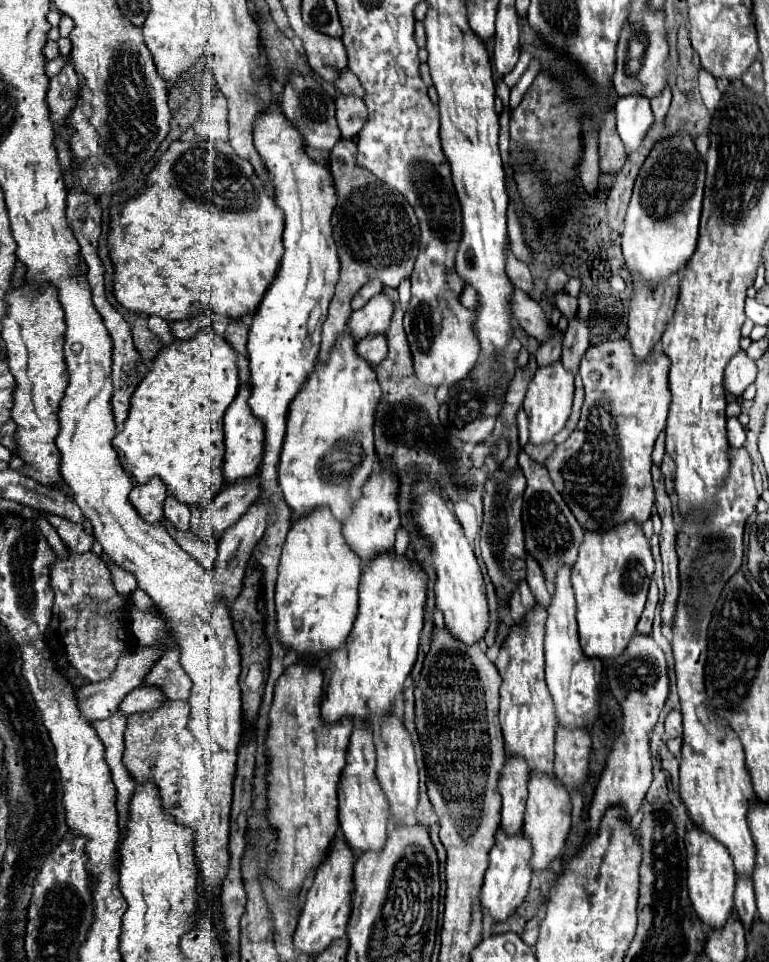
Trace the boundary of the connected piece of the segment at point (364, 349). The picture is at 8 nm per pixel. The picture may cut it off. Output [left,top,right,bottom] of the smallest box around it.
[356,335,388,365]

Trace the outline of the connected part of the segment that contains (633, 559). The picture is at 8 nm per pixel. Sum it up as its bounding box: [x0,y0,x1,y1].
[572,521,654,659]

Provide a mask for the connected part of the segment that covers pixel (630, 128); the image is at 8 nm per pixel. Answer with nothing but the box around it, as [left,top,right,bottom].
[614,95,654,153]

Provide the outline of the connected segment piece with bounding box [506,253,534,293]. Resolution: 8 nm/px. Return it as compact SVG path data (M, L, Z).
M512 253L508 255L506 271L508 271L512 283L514 283L518 289L522 289L524 293L532 293L532 289L534 289L534 279L532 279L532 275L530 275L530 269L528 269L528 265L524 265L522 261L518 261Z

